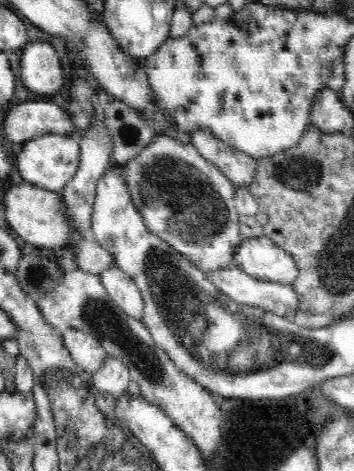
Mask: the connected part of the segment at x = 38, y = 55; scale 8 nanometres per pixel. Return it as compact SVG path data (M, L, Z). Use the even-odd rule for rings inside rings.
M28 41L20 59L20 79L24 87L38 95L52 95L62 87L62 63L50 43Z

